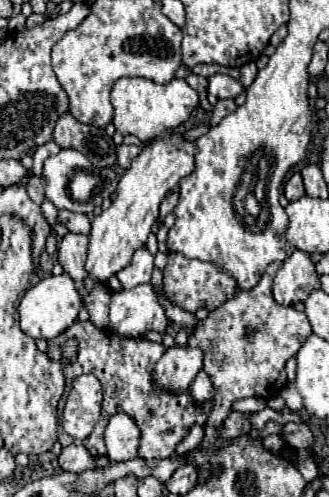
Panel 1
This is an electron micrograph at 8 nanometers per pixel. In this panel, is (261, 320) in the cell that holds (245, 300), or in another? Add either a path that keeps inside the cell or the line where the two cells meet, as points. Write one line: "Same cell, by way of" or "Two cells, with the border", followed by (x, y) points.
Same cell, by way of (252, 307), (256, 321)

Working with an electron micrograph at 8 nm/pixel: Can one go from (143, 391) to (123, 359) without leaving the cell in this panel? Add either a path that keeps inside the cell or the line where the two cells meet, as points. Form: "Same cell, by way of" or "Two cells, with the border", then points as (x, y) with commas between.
Same cell, by way of (130, 376)

